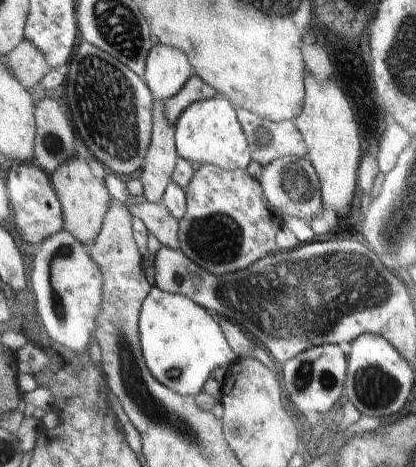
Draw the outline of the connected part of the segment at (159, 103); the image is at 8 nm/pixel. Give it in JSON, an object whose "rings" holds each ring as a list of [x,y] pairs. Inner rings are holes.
{"rings":[[[158,98],[155,102],[156,122],[153,142],[145,167],[138,175],[145,186],[142,199],[152,203],[165,201],[181,158],[177,146],[177,129],[166,116],[166,102]]]}

